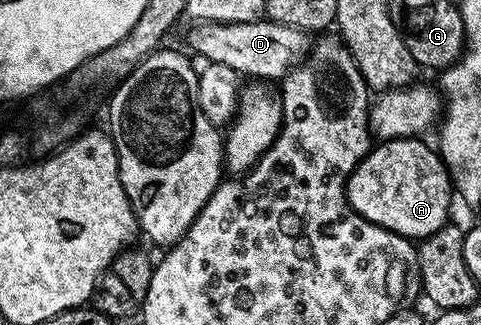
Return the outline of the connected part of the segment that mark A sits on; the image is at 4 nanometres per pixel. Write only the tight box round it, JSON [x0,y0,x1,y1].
[346,137,453,240]

